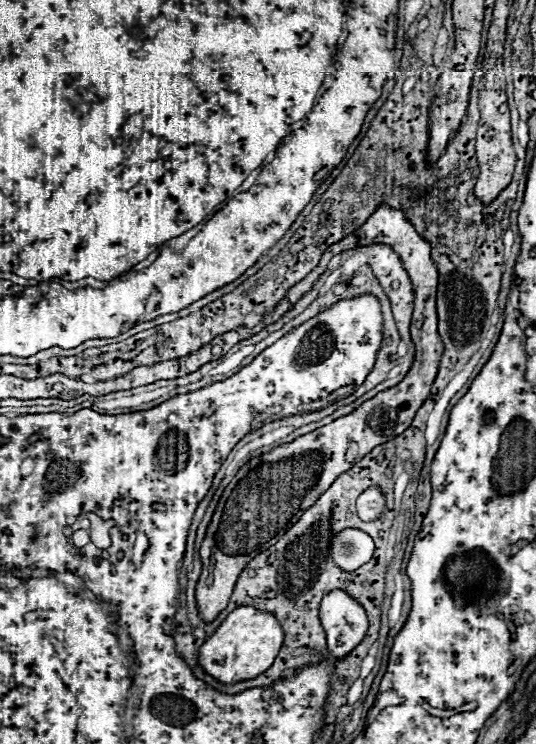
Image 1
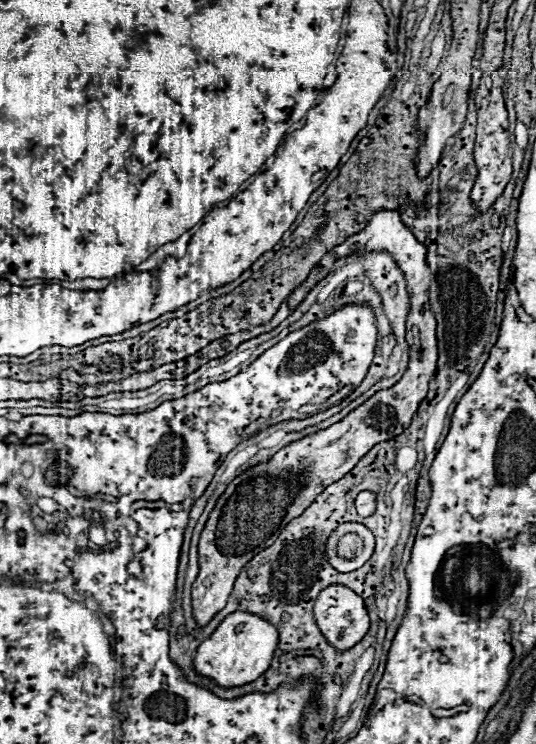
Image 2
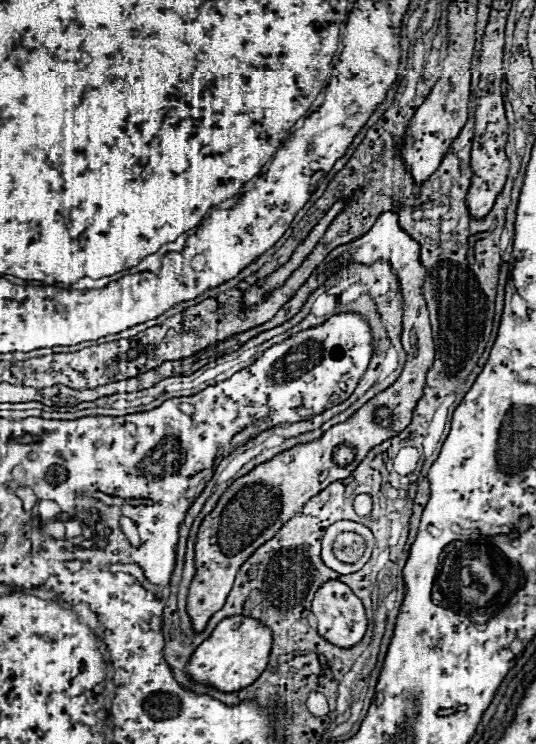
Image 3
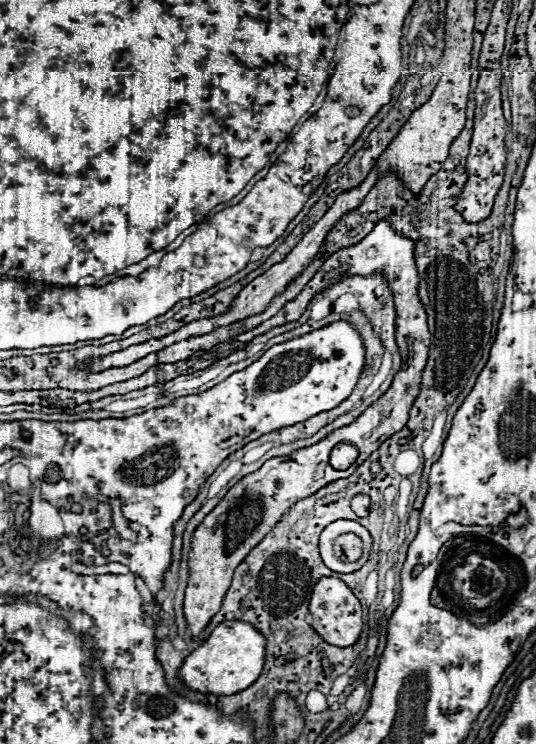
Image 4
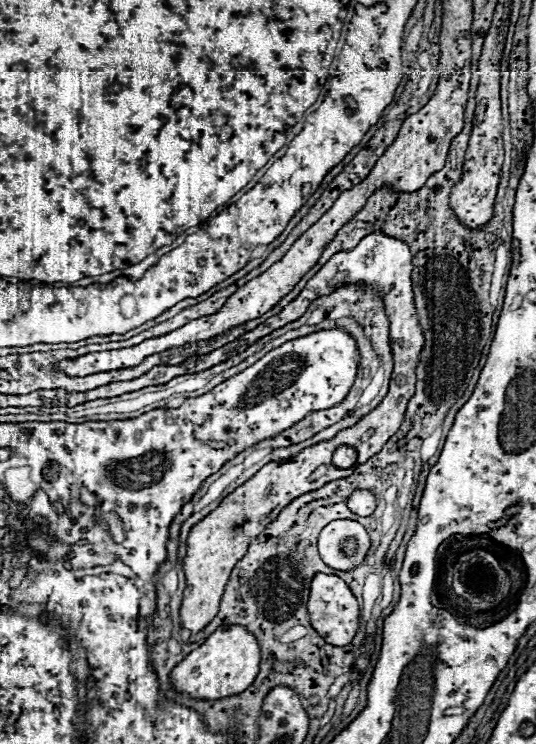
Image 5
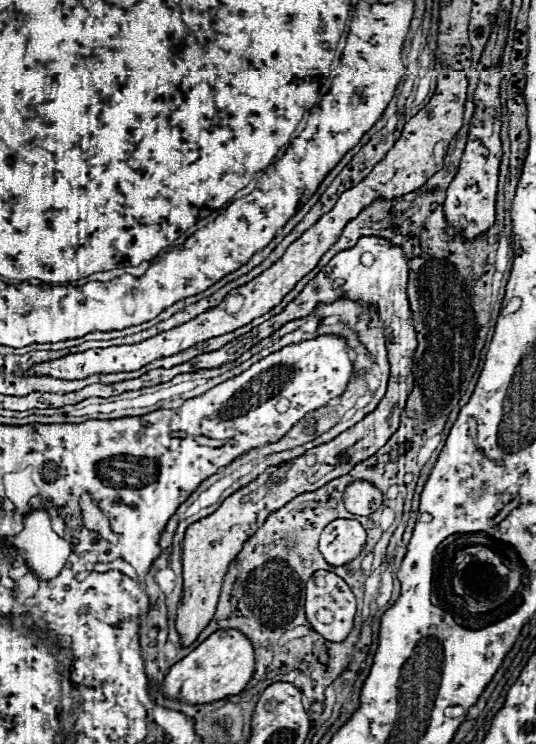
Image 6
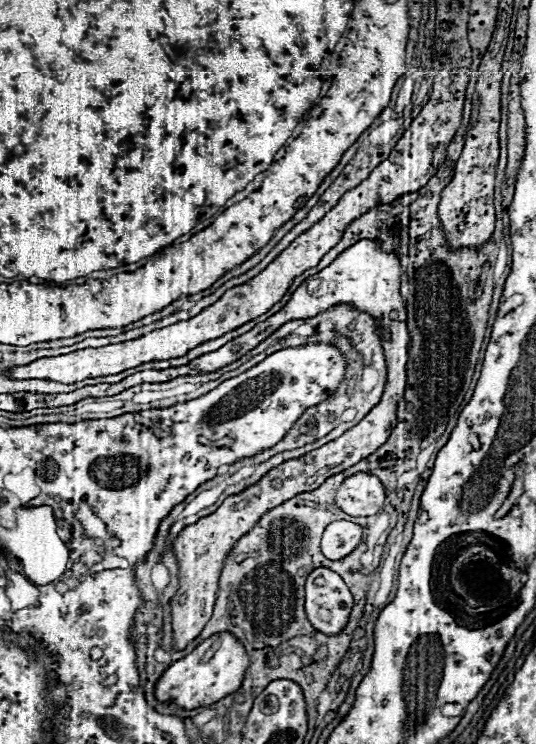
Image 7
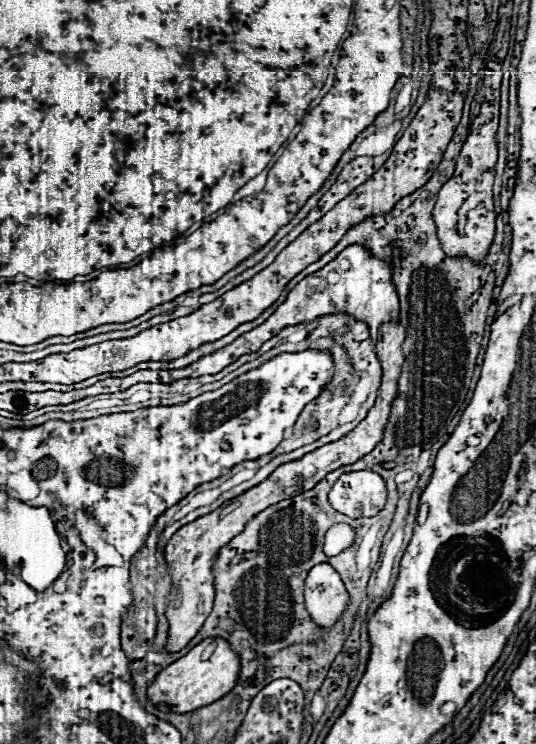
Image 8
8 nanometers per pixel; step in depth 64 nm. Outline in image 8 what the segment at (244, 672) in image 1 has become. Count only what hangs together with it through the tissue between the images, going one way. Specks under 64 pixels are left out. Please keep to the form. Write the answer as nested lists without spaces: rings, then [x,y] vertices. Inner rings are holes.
[[[206,638],[198,646],[194,646],[184,658],[172,662],[170,666],[166,666],[154,678],[152,686],[148,688],[148,698],[160,710],[174,710],[174,712],[180,712],[180,714],[192,712],[200,706],[208,706],[208,704],[220,700],[222,696],[226,696],[236,686],[238,674],[240,674],[240,656],[238,656],[238,652],[234,652],[230,648],[228,640],[224,640],[224,638]],[[214,640],[218,642],[214,654],[208,660],[200,660],[204,648]]]

